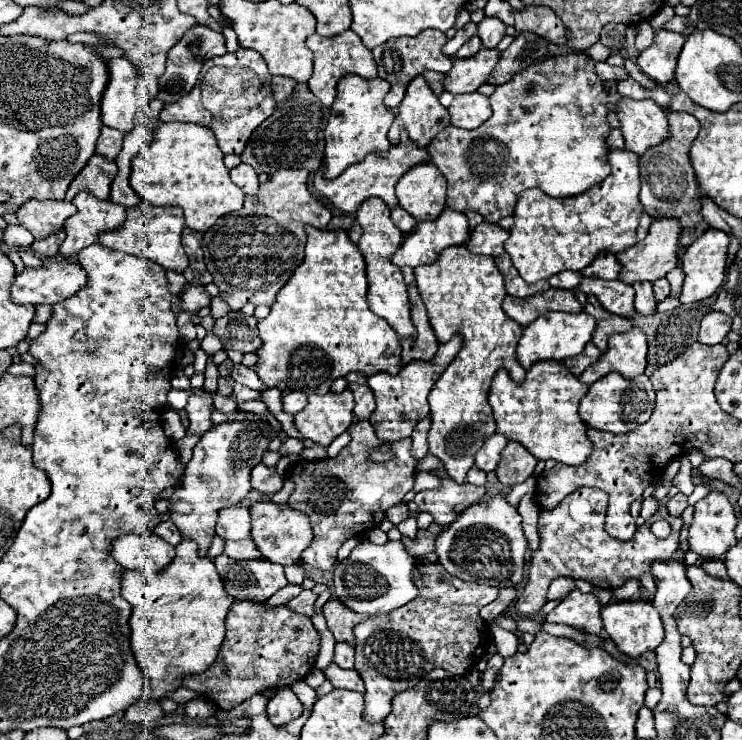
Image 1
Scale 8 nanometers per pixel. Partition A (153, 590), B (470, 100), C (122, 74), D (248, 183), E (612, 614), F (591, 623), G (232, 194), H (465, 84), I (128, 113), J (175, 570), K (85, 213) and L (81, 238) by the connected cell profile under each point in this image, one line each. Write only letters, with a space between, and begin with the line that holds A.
A J
B
C I
D
E
F
G
H
K L

